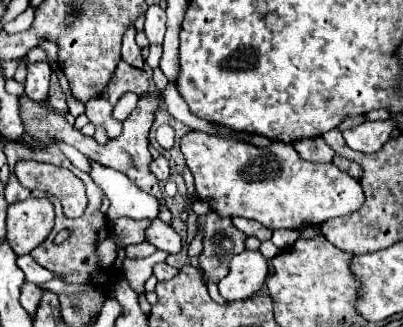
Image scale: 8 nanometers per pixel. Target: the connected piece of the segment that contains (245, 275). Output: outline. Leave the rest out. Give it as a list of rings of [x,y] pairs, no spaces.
[[[243,250],[241,254],[233,256],[229,274],[219,280],[219,294],[229,302],[245,300],[263,286],[267,274],[269,264],[263,254]]]

